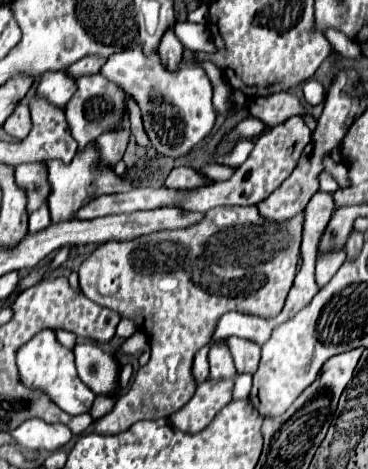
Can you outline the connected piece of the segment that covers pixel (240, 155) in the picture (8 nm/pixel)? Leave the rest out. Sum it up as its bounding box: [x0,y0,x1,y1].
[213,140,253,169]

